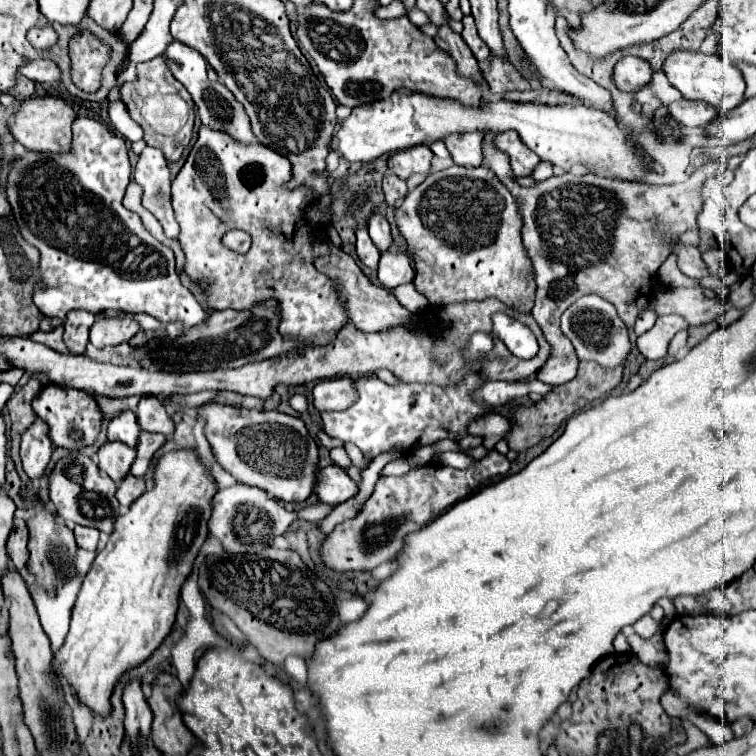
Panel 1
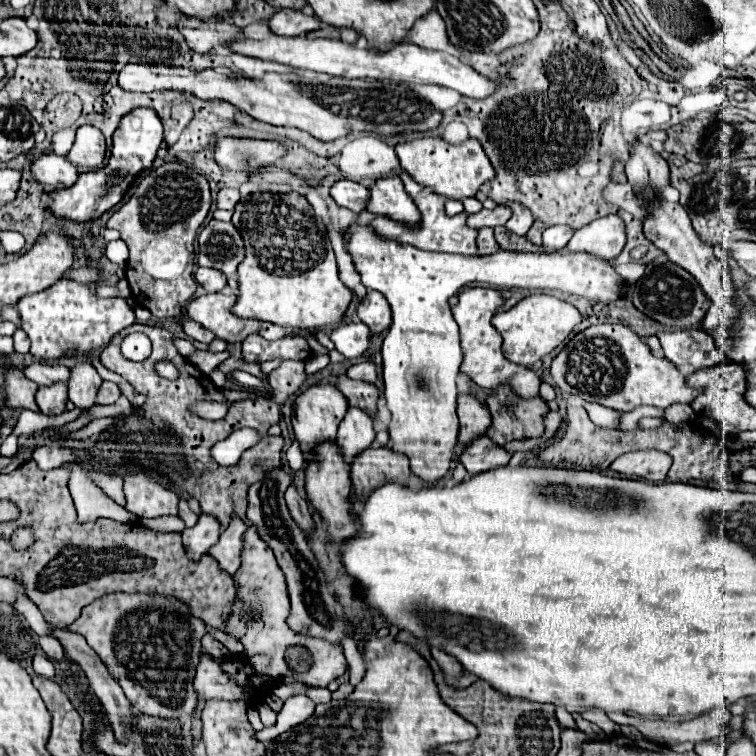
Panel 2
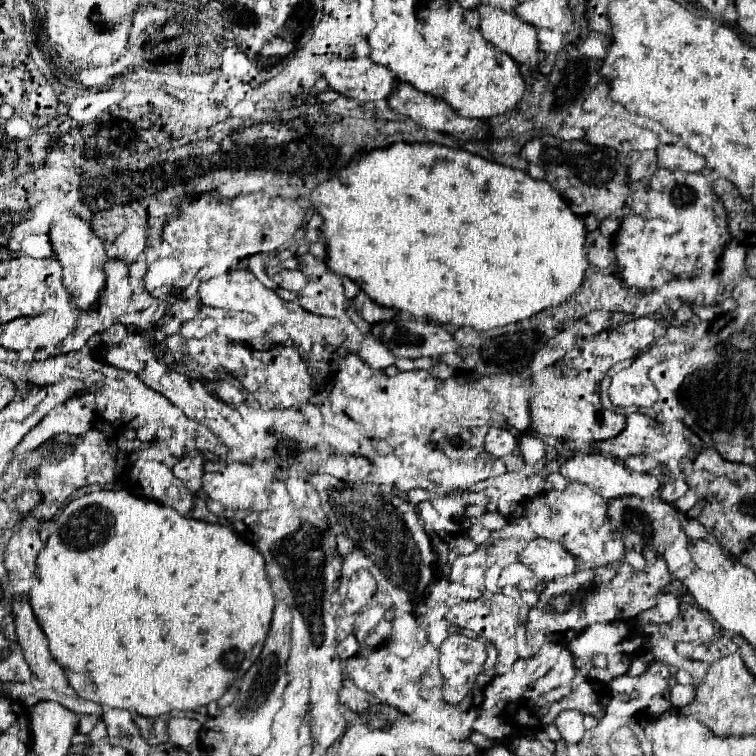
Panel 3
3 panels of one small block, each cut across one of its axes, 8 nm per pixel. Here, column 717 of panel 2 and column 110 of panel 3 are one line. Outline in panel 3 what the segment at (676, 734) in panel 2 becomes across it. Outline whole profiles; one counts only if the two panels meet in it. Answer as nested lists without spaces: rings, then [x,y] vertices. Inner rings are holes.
[[[102,708],[102,720],[108,736],[132,736],[136,734],[136,726],[132,724],[132,714],[116,708]]]

